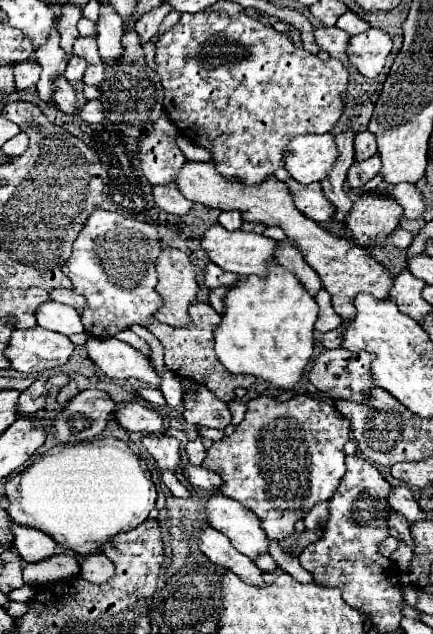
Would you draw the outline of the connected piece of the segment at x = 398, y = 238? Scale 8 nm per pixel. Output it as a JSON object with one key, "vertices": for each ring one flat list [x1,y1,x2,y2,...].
{"vertices":[[398,228,398,230,392,234,392,238,390,238,390,240,392,240,392,244,394,244,396,248,402,248,402,250,404,250,404,248,408,248,408,246,412,244,412,238,414,238,414,236,412,236,410,232,406,232,406,230]]}

